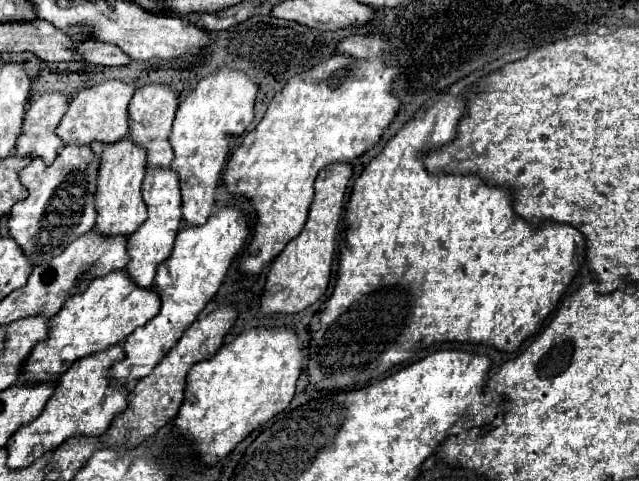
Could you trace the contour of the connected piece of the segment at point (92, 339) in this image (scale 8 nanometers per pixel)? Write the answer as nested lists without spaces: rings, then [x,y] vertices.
[[[124,270],[92,280],[82,294],[70,296],[60,312],[48,322],[48,338],[36,344],[28,354],[28,360],[24,360],[20,382],[42,384],[58,380],[58,376],[62,376],[76,360],[120,344],[128,334],[152,320],[158,310],[158,294],[154,294],[154,290],[136,288]]]

